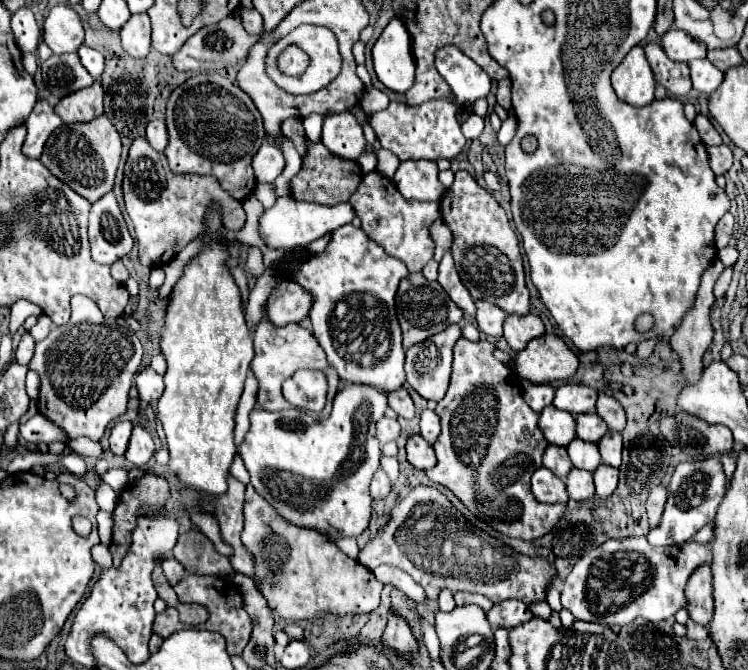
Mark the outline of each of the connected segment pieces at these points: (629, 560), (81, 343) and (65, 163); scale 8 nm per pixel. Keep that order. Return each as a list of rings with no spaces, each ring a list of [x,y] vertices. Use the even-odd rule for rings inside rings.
[[[647,537],[611,539],[591,553],[585,553],[567,575],[561,589],[561,603],[573,613],[575,619],[601,623],[601,625],[627,625],[635,617],[649,621],[671,619],[681,607],[687,605],[685,585],[687,579],[705,563],[711,563],[711,541],[697,543],[685,541],[671,547],[651,547]]]
[[[75,295],[69,323],[53,327],[47,339],[35,345],[35,355],[29,363],[29,369],[41,377],[39,413],[69,437],[85,435],[99,441],[107,425],[125,413],[129,387],[141,367],[141,357],[141,343],[129,327],[117,327],[115,319],[105,319],[89,297]]]
[[[99,115],[87,123],[61,125],[59,129],[55,129],[55,133],[51,133],[51,137],[45,143],[39,161],[59,181],[63,181],[75,193],[93,203],[95,199],[101,199],[105,193],[113,189],[119,155],[121,155],[121,137],[109,119],[105,115]]]

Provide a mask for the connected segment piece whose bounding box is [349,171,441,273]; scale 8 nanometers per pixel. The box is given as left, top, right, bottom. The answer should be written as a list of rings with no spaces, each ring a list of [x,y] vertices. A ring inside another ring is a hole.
[[[377,171],[363,175],[357,191],[351,195],[349,203],[353,205],[357,217],[361,219],[361,229],[377,245],[381,245],[387,255],[397,257],[407,265],[411,273],[423,269],[423,265],[433,257],[433,241],[427,227],[441,217],[439,203],[427,201],[409,201],[393,185],[391,179],[379,175]]]

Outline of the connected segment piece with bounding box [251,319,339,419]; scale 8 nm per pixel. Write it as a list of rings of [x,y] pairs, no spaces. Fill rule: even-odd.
[[[261,319],[255,331],[255,357],[251,361],[251,371],[255,373],[257,381],[259,381],[259,397],[257,403],[261,409],[267,411],[283,411],[289,407],[289,403],[285,401],[283,393],[281,393],[281,385],[285,379],[289,379],[297,369],[315,369],[315,371],[323,371],[329,383],[327,389],[327,407],[318,414],[317,419],[325,419],[331,411],[331,399],[337,393],[339,387],[339,377],[335,373],[335,369],[329,365],[325,351],[321,349],[321,345],[317,343],[317,339],[313,337],[313,333],[297,323],[285,325],[285,327],[275,327],[269,321]]]

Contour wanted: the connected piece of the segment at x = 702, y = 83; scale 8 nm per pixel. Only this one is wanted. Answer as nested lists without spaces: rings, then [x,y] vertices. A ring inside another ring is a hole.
[[[695,59],[689,63],[693,89],[701,91],[703,95],[711,95],[723,81],[723,71],[719,71],[709,59]]]

